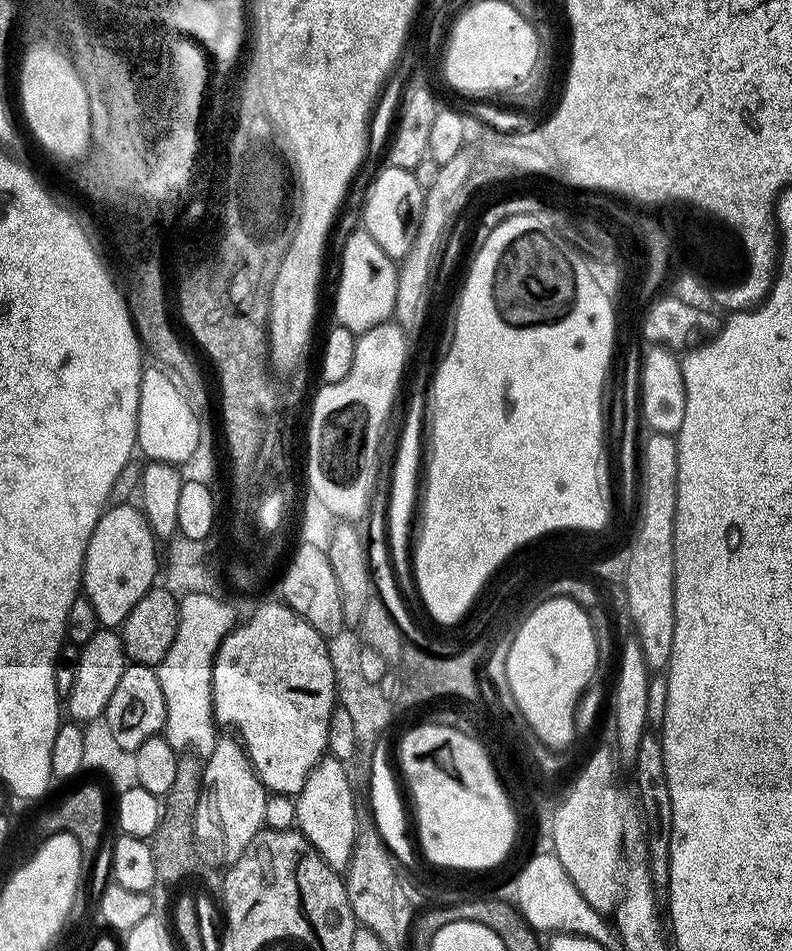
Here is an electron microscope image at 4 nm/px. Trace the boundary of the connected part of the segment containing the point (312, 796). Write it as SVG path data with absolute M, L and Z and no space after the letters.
M325 755L316 763L314 770L310 770L302 790L295 797L298 831L310 841L314 850L318 850L325 862L337 870L347 869L352 857L358 827L356 796L345 761Z

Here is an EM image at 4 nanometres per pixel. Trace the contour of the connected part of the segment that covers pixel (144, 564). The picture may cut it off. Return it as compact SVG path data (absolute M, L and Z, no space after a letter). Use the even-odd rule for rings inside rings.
M131 503L118 504L109 507L100 515L100 521L94 526L94 534L86 546L82 592L87 596L90 606L94 606L94 614L98 614L98 622L105 629L119 629L130 612L134 610L135 604L157 583L156 544L158 544L158 538L153 535L152 528L149 527L148 520L139 507Z

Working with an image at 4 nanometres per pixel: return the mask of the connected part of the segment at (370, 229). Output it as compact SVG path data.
M384 166L384 169L373 178L372 185L369 186L368 193L364 196L363 231L368 232L370 238L374 238L374 242L378 242L378 246L382 246L382 250L386 250L388 257L394 261L403 260L405 254L412 249L416 231L420 228L420 219L424 209L424 193L425 190L418 184L418 178L413 169Z

